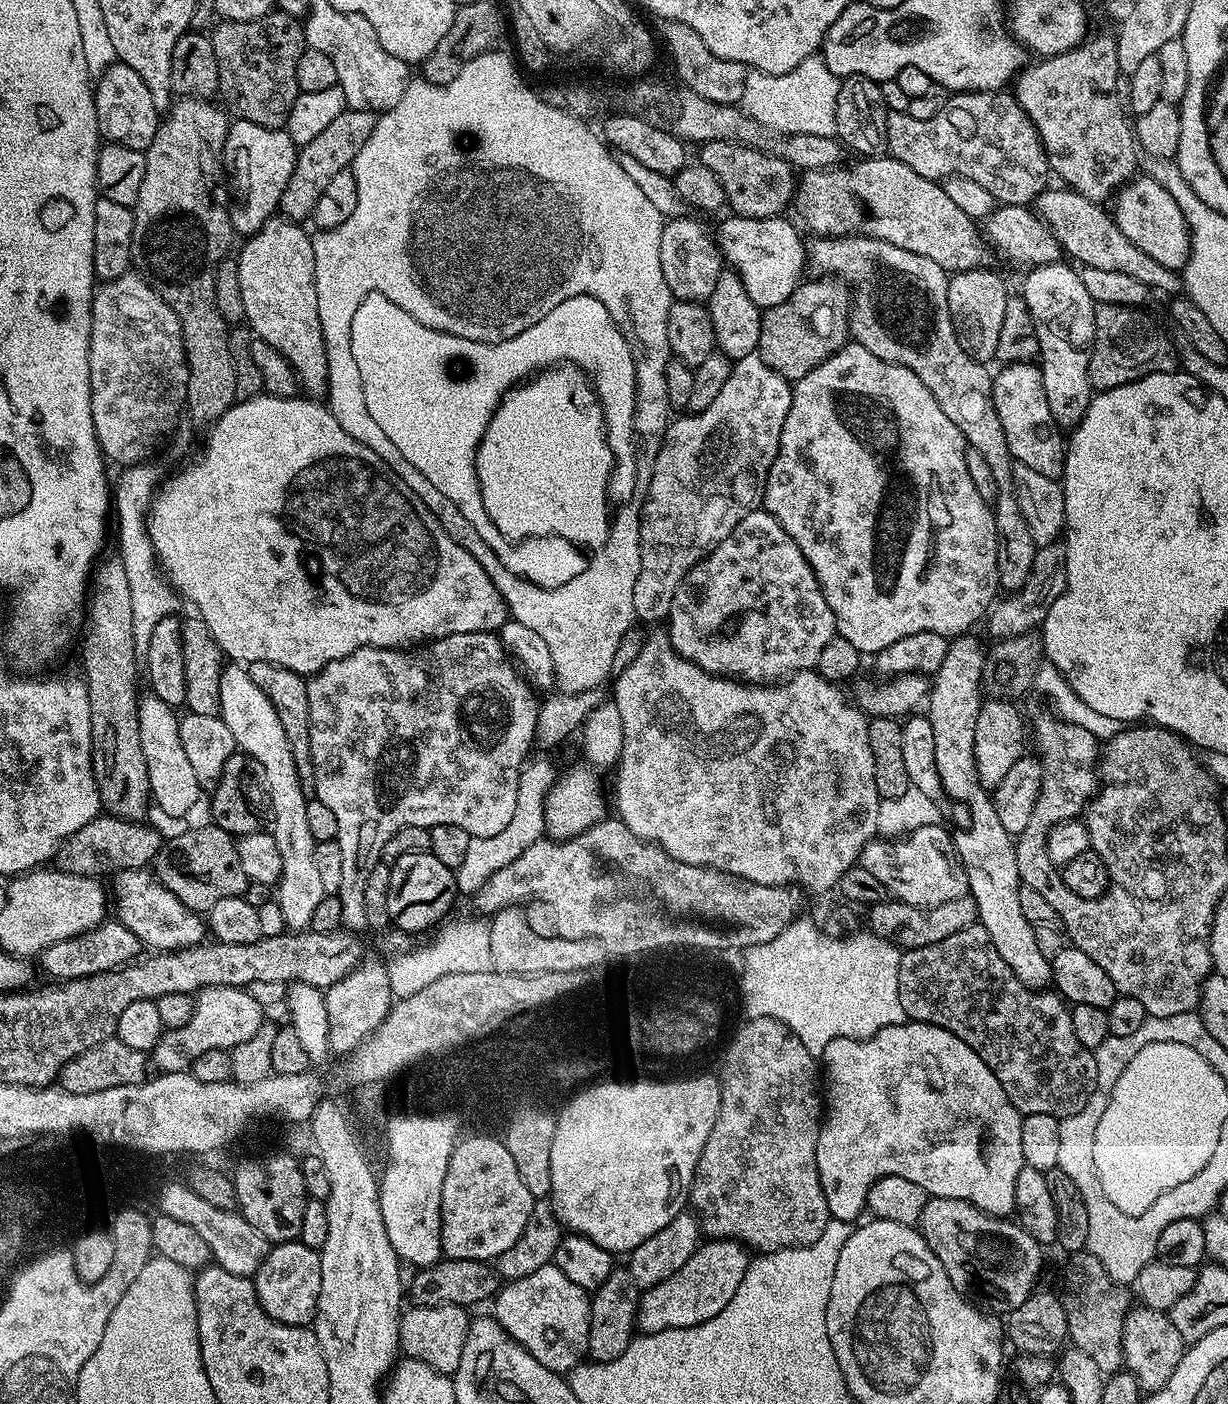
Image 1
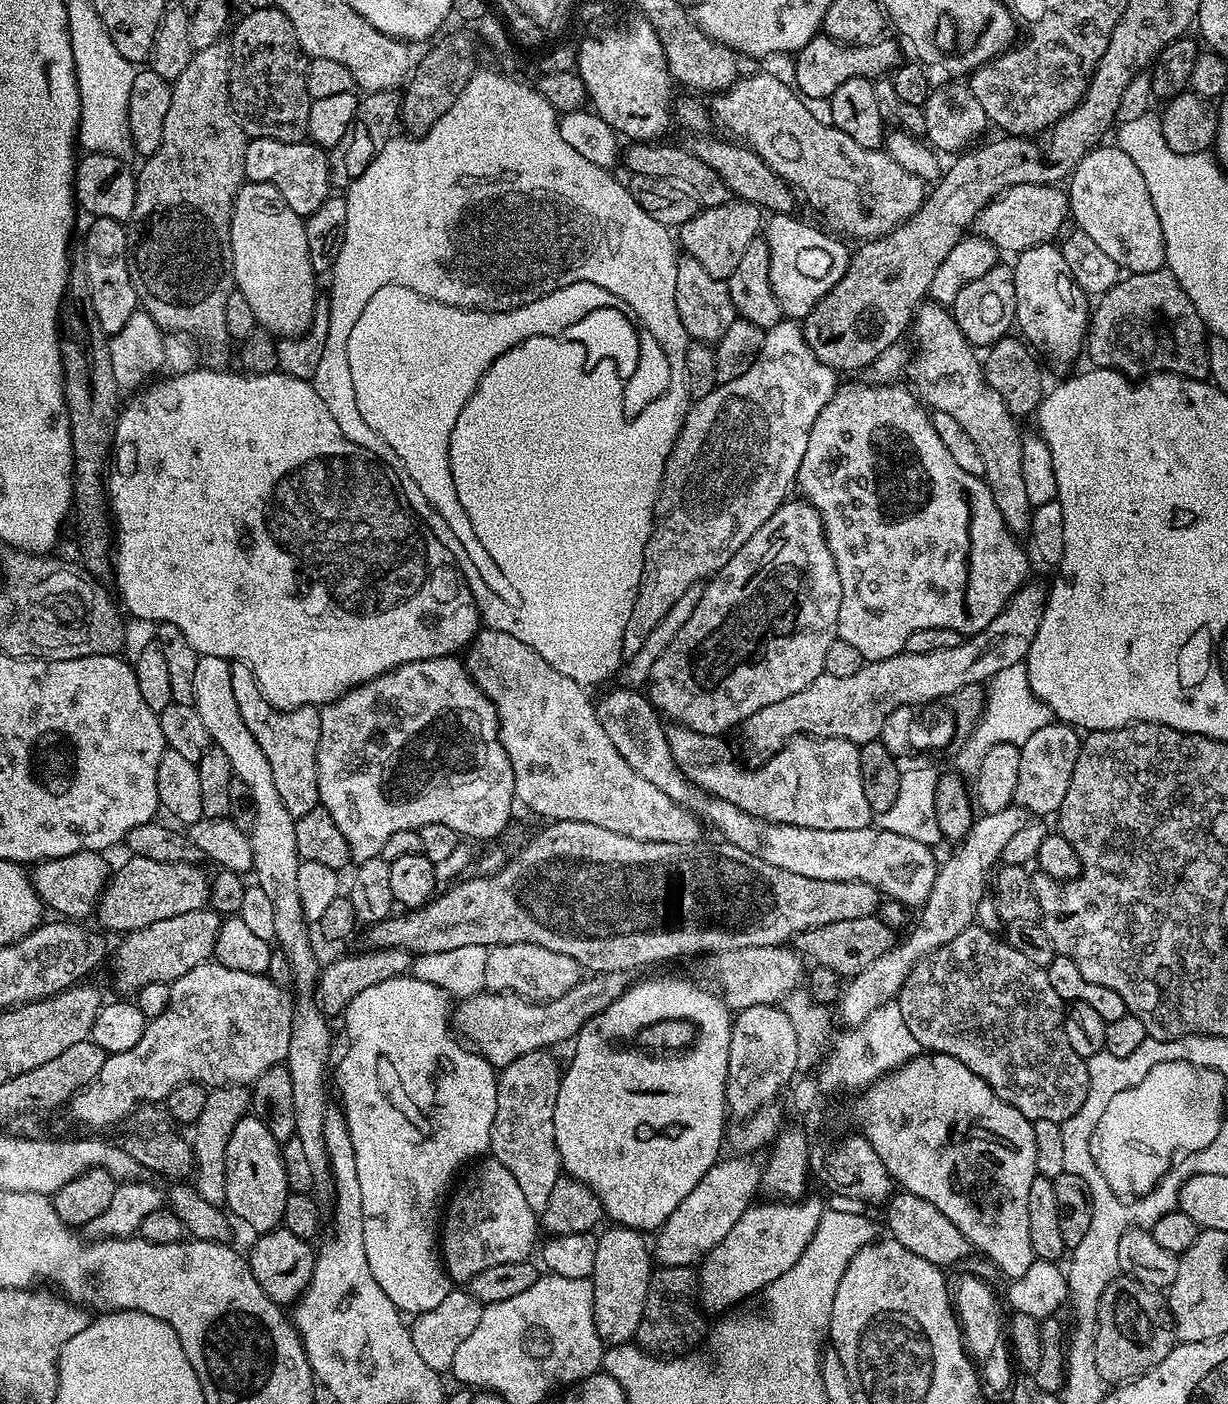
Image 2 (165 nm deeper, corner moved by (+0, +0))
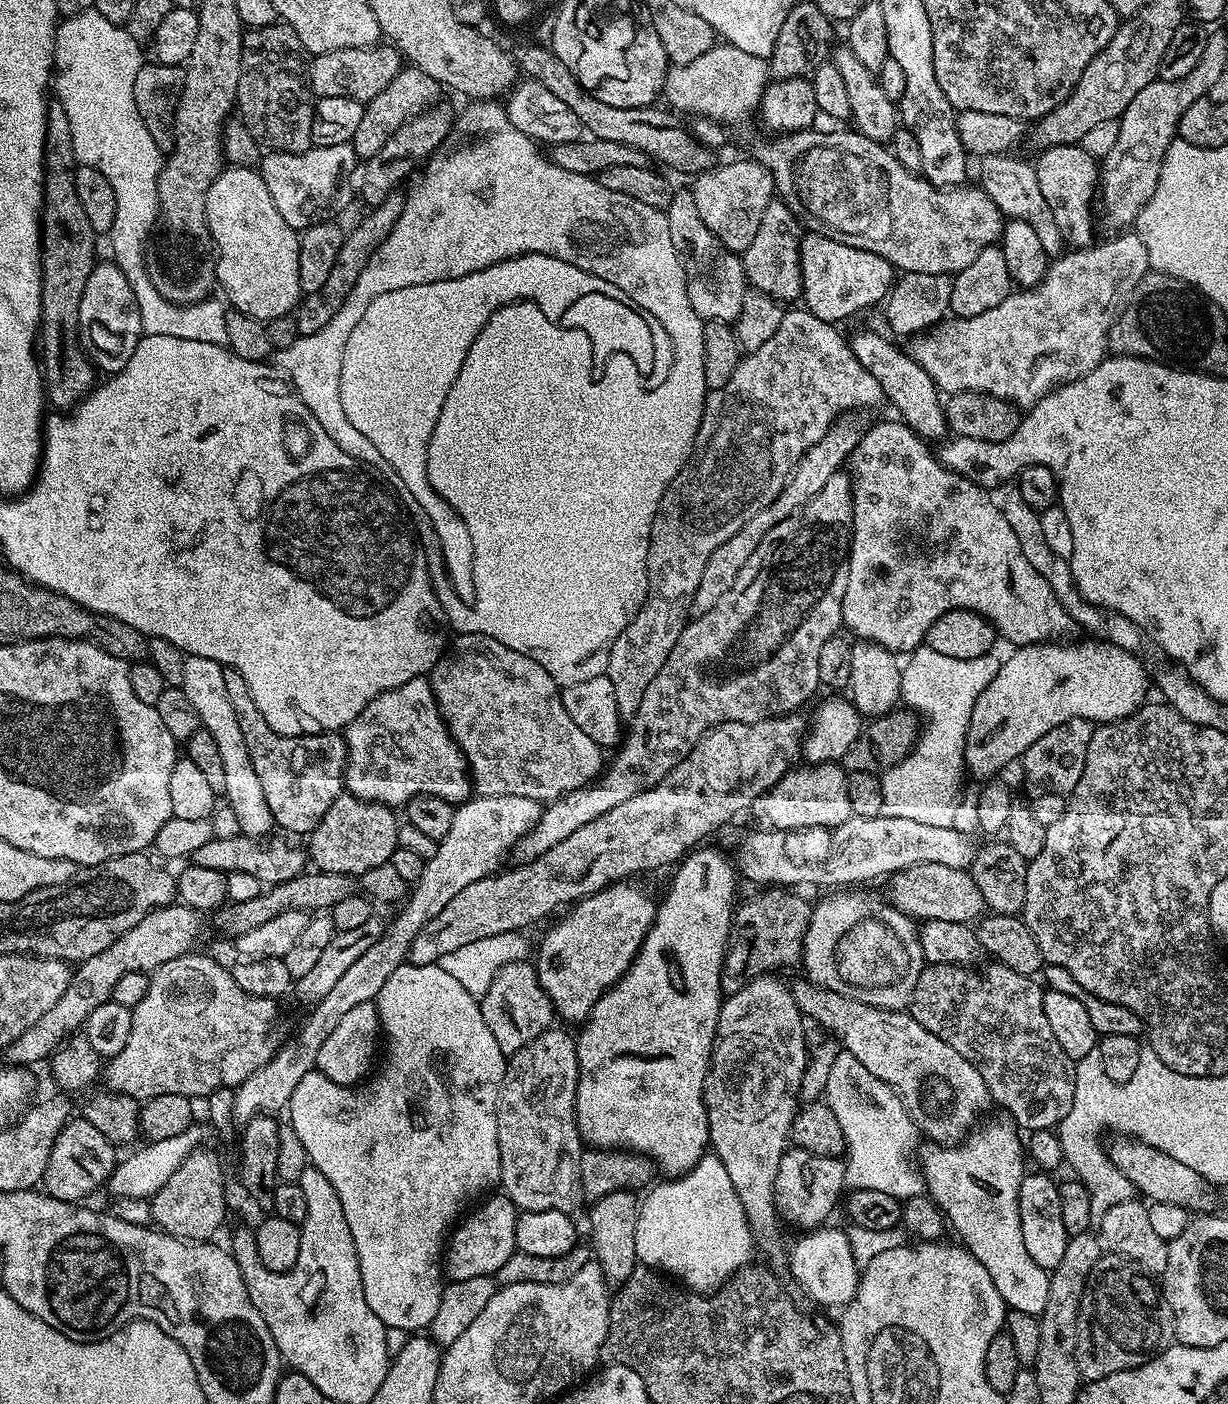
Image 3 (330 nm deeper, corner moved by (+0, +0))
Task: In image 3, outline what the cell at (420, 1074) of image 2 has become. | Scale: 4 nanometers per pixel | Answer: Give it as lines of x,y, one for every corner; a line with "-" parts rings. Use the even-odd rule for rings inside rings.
405,962
401,964
394,970
394,974
390,974
390,978
386,978
386,986
382,986
380,995
376,997
374,1003
380,1012
380,1026
386,1040
388,1036
388,1061
385,1062
384,1069
376,1077
373,1075
371,1079
359,1086
335,1084
321,1072
315,1070
308,1072
306,1078
298,1082
298,1087
290,1098
286,1109
286,1115
288,1115
286,1120
302,1142
302,1150
308,1155
311,1167
326,1174
326,1178
332,1183
342,1202
342,1210
346,1214
346,1226
350,1226
350,1234
354,1238
354,1246
358,1254
362,1290
366,1294
366,1302
370,1302
370,1310
378,1314
385,1328
401,1328
412,1334
417,1330
427,1329
431,1325
435,1312
438,1311
446,1237
453,1225
461,1219
465,1211
464,1204
471,1205
473,1203
471,1200
475,1196
483,1197
500,1183
496,1103
500,1100
500,1087
504,1081
506,1054
498,1046
498,1042
494,1042
494,1034
490,1034
490,1026
486,1026
486,1018
482,1018
479,999
471,996
462,986
462,982
458,982
458,978
450,978
450,974
446,974
439,963
414,965

